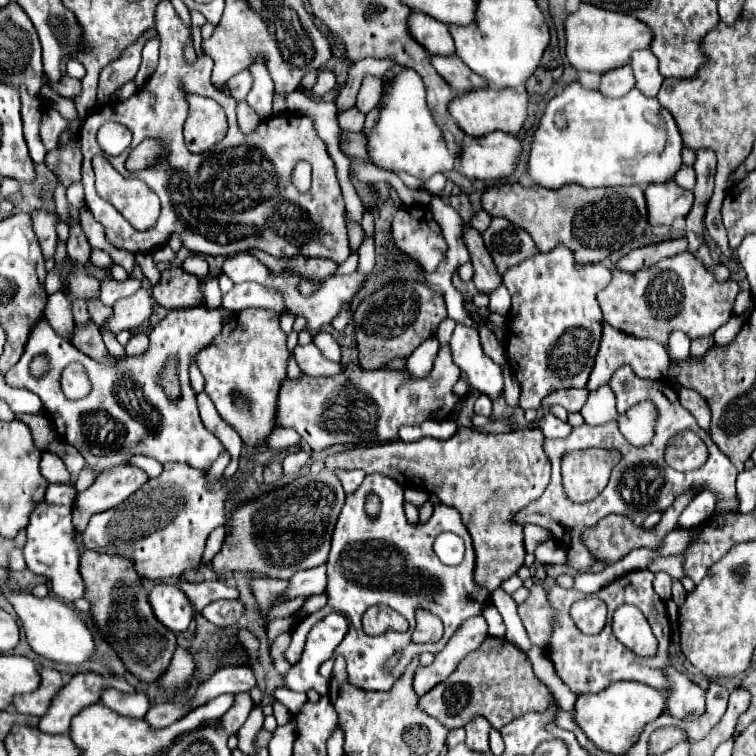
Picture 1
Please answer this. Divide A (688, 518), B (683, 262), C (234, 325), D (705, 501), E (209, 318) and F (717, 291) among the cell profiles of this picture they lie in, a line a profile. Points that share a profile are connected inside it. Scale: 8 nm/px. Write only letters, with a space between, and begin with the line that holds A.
A D
B F
C
E

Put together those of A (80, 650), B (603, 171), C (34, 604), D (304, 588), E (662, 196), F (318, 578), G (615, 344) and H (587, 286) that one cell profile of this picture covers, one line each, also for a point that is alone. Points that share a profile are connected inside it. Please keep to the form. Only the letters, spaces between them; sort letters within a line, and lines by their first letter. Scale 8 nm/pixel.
A C
B
D F
E
G
H

